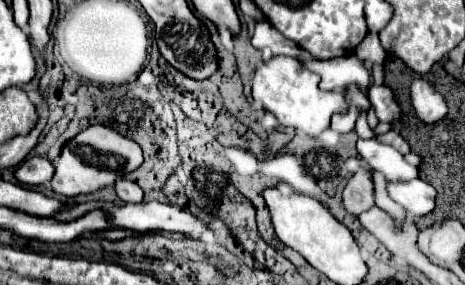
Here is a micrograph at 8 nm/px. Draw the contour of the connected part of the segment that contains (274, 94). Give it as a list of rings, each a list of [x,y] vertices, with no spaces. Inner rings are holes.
[[[273,57],[263,63],[253,77],[253,99],[265,111],[273,113],[283,127],[301,129],[309,137],[319,137],[329,129],[335,113],[347,111],[347,101],[341,91],[321,91],[319,75],[307,71],[295,57]],[[281,107],[281,111],[279,111]]]

